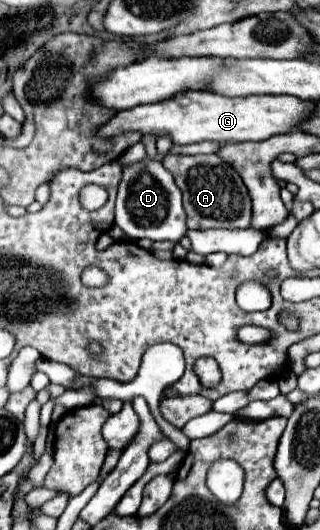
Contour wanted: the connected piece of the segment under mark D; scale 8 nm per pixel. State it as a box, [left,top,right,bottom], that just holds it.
[116,158,188,242]

